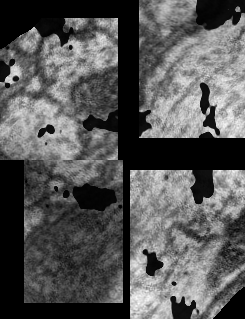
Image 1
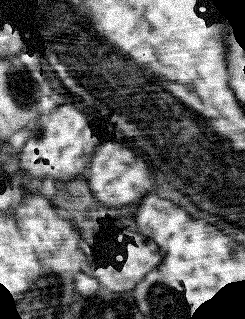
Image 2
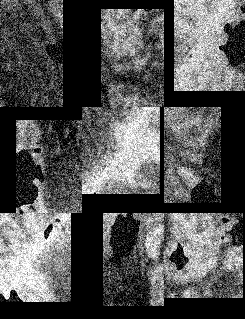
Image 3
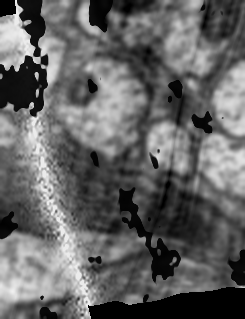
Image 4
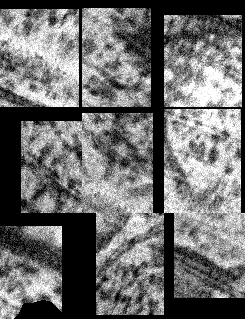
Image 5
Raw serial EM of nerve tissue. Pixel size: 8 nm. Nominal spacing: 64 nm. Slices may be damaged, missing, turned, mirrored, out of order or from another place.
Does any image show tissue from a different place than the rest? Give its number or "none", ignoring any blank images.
5

